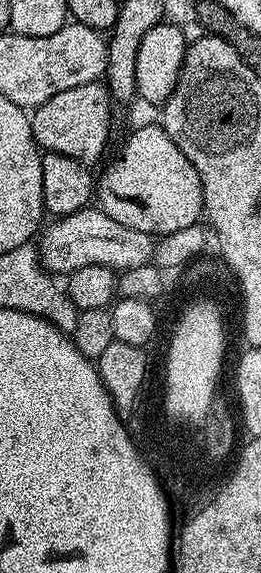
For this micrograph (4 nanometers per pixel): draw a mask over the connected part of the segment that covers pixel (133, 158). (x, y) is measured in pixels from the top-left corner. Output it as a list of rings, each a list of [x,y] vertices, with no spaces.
[[[153,123],[139,126],[126,139],[121,154],[106,167],[105,174],[96,178],[95,201],[104,213],[115,219],[115,223],[123,223],[123,227],[135,227],[135,231],[164,235],[198,224],[203,217],[205,196],[191,159],[187,159],[187,155],[183,155],[183,151],[175,147],[171,135],[167,135],[160,124]]]

